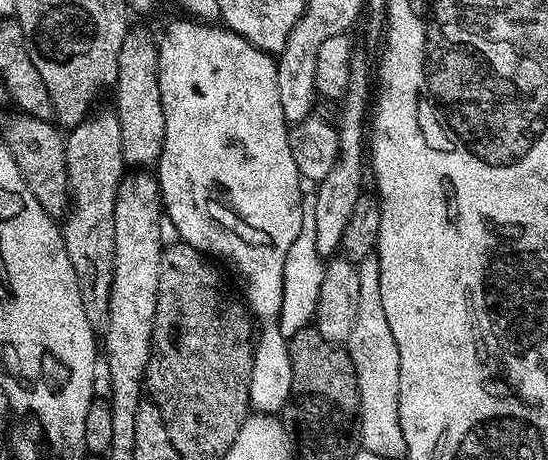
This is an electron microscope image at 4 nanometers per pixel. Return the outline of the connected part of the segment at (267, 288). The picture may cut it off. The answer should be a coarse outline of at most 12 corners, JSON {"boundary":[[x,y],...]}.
{"boundary":[[222,25],[157,42],[165,217],[224,258],[275,416],[304,183],[276,59]]}

